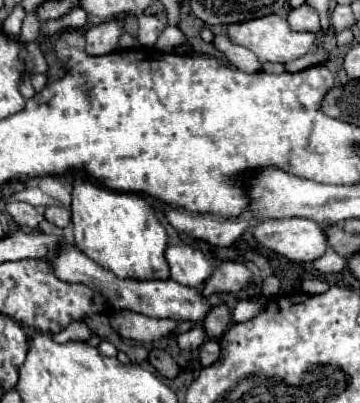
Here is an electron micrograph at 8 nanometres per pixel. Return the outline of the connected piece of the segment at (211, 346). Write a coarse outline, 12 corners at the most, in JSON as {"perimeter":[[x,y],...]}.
{"perimeter":[[206,339],[200,347],[202,367],[212,365],[220,357],[216,339]]}

